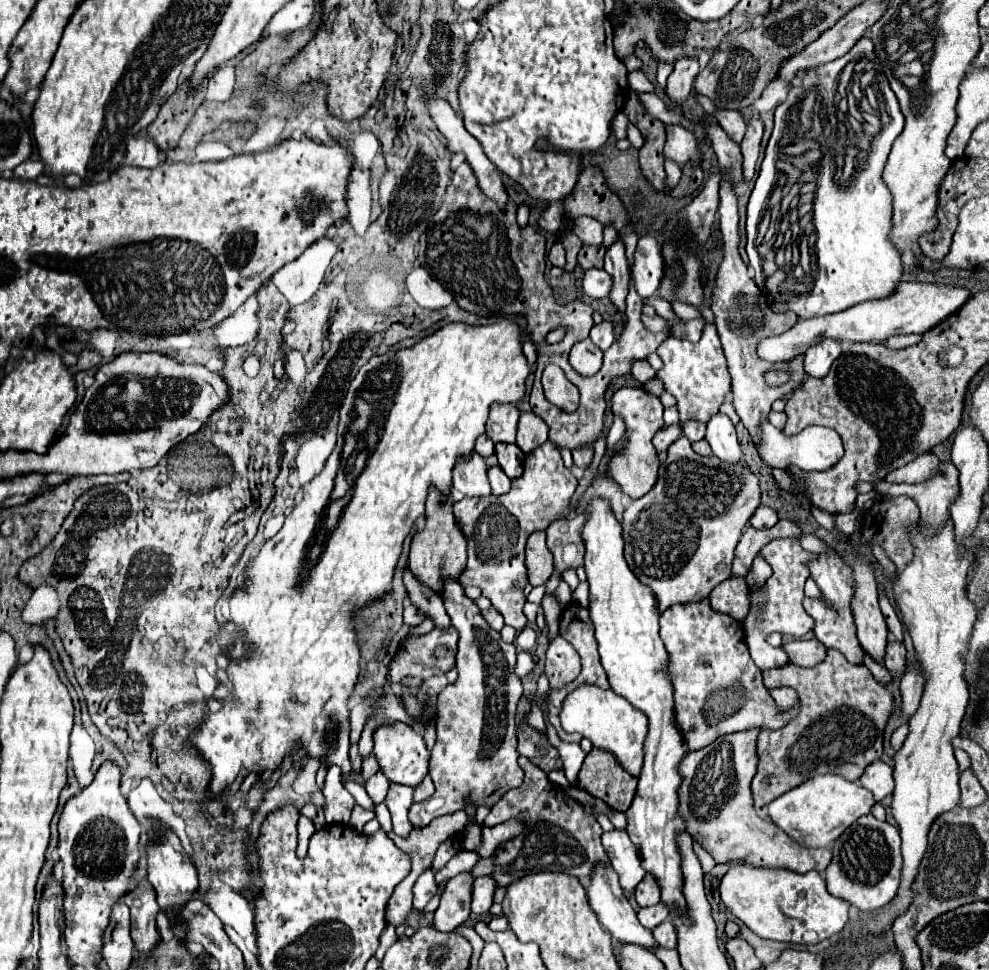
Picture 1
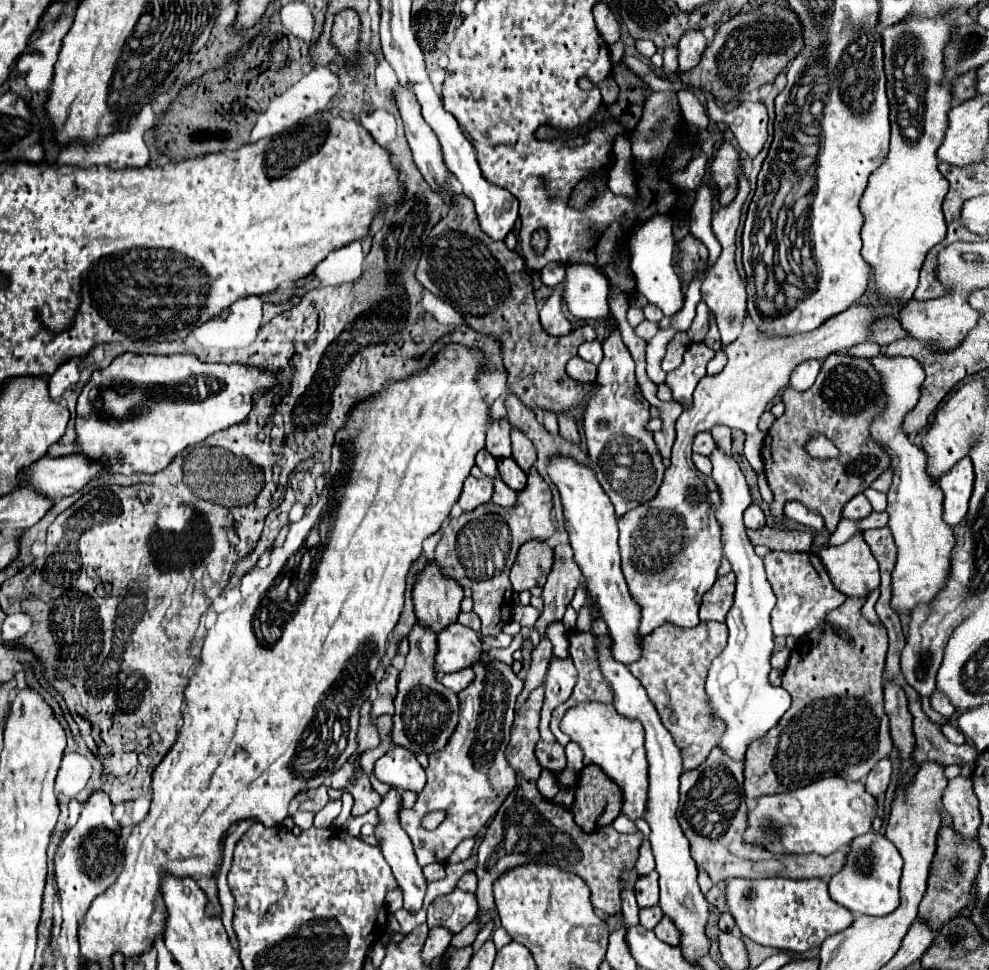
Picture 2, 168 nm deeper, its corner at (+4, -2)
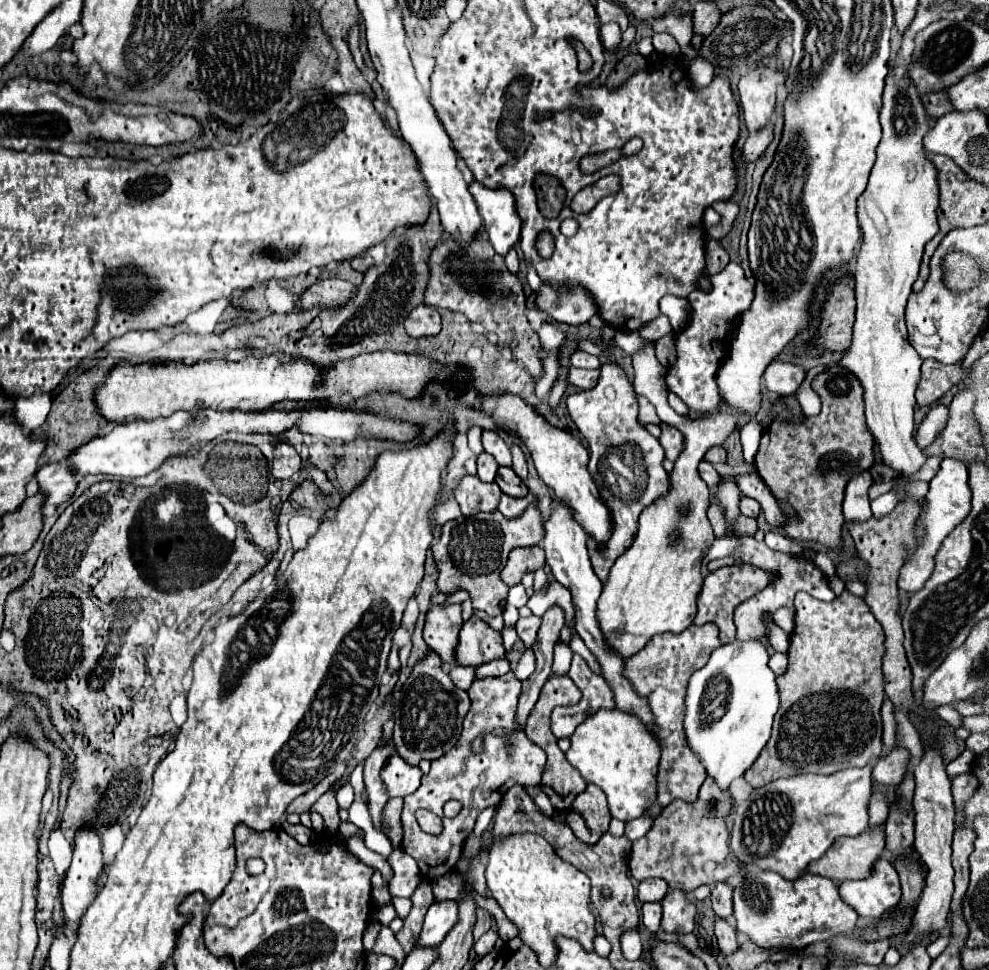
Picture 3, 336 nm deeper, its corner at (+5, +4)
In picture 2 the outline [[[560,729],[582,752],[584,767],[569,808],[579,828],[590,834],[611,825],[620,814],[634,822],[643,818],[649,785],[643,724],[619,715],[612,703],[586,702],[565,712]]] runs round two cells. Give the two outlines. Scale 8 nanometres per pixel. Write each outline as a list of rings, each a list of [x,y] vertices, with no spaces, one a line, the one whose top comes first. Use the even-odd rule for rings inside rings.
[[[586,702],[565,712],[560,722],[561,732],[582,752],[583,766],[595,765],[620,787],[621,815],[638,821],[643,818],[647,804],[648,761],[644,747],[644,728],[640,721],[619,715],[612,703]]]
[[[595,765],[584,766],[576,781],[575,796],[569,808],[574,815],[575,823],[588,834],[601,827],[611,825],[621,812],[622,796],[620,787]]]

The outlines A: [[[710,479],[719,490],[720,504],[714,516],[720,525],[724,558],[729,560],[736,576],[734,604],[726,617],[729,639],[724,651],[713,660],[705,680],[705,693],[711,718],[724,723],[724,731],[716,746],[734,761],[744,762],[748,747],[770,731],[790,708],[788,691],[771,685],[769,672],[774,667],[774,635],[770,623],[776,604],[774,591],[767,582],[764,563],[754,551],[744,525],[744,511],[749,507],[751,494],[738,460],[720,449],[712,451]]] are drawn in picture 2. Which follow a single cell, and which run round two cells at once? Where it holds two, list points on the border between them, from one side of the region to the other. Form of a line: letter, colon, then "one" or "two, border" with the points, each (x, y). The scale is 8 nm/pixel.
A: one

